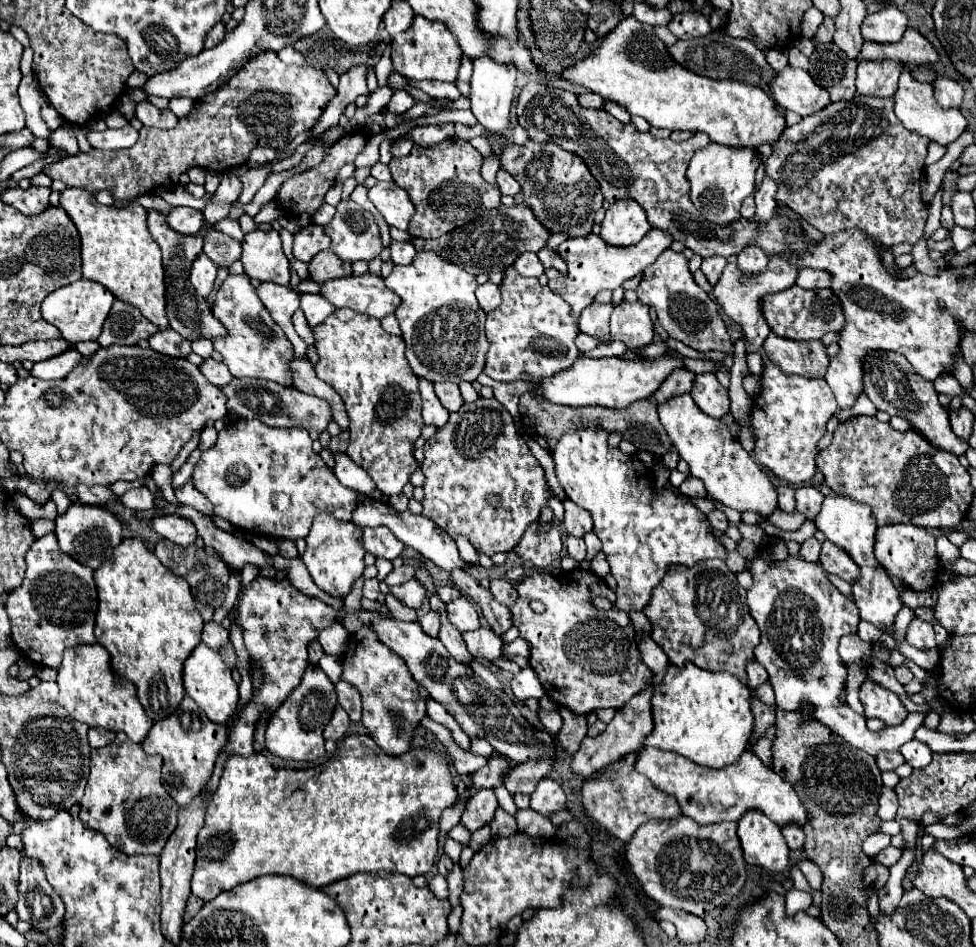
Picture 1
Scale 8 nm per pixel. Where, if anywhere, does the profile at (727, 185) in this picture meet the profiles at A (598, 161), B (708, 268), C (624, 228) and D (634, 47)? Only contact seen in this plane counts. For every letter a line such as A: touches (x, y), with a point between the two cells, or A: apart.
A: touches (689, 182)
B: apart
C: apart
D: touches (732, 146)

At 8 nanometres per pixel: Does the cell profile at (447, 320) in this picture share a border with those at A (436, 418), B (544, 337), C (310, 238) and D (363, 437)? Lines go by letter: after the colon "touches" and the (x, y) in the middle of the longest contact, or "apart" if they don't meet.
A: touches (427, 379)
B: touches (487, 341)
C: apart
D: touches (406, 358)

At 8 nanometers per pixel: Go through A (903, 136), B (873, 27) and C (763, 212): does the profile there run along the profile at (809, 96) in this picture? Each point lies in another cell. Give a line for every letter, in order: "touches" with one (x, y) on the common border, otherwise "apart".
A: touches (817, 111)
B: apart
C: apart

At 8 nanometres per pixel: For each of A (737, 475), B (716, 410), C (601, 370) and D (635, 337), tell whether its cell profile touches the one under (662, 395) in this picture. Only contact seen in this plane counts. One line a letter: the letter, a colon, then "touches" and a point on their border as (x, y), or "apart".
A: touches (672, 397)
B: touches (693, 382)
C: touches (665, 378)
D: apart

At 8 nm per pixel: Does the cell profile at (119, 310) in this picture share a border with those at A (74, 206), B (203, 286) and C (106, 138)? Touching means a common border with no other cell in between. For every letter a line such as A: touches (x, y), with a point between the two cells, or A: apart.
A: touches (139, 311)
B: apart
C: apart

